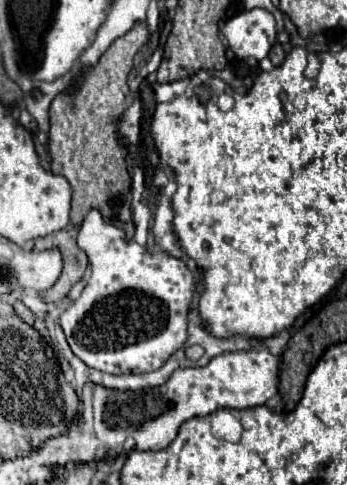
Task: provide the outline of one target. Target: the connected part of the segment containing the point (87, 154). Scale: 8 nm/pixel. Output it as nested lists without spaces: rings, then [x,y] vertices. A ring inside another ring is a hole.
[[[138,22],[130,32],[116,38],[112,46],[102,54],[98,64],[90,68],[80,84],[80,90],[70,96],[56,96],[50,106],[50,134],[48,134],[48,154],[50,154],[50,170],[54,174],[64,176],[72,186],[72,212],[70,224],[44,238],[34,240],[36,250],[58,248],[64,258],[64,270],[56,284],[44,292],[44,302],[58,302],[68,296],[70,286],[76,284],[88,264],[86,254],[76,248],[78,230],[86,218],[86,214],[96,208],[104,216],[114,218],[114,224],[126,232],[126,238],[134,238],[134,224],[130,214],[130,174],[126,168],[126,150],[118,142],[114,120],[128,108],[132,102],[132,94],[128,90],[128,74],[132,70],[132,60],[140,46],[148,40],[148,30],[142,22]]]

